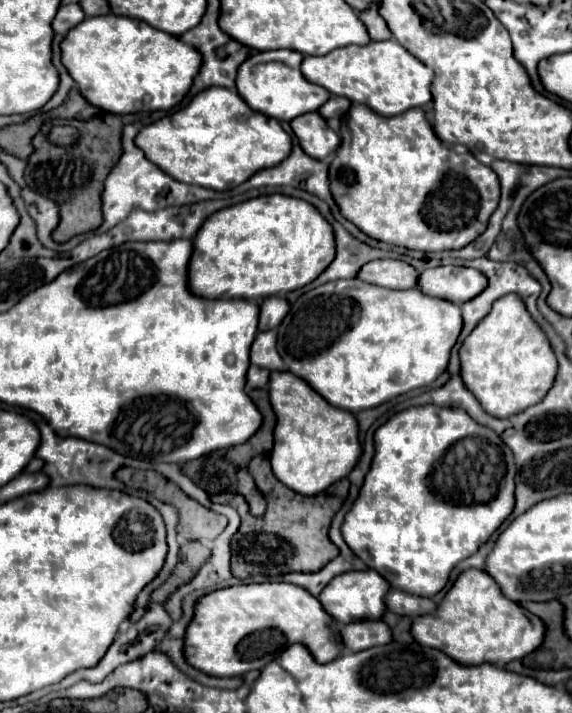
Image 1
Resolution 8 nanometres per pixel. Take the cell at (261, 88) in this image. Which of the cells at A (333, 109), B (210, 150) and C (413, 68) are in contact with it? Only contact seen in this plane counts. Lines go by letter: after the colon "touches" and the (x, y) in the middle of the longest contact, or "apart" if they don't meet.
A: touches (323, 104)
B: touches (253, 107)
C: touches (309, 80)

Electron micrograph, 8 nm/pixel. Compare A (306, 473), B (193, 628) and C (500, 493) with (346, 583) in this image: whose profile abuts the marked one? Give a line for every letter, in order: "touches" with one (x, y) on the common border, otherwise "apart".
A: apart
B: touches (326, 612)
C: touches (380, 575)

